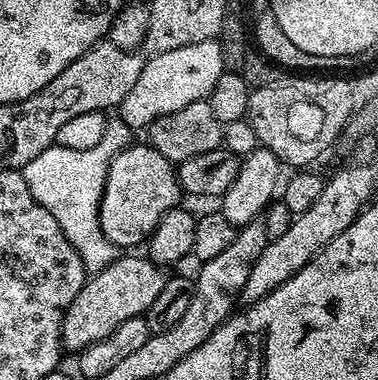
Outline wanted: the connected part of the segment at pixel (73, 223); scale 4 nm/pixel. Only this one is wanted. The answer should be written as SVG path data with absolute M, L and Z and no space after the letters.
M54 146L43 150L39 158L31 158L23 175L35 202L51 210L51 218L59 222L59 230L67 234L67 242L75 246L90 273L101 272L119 255L119 249L103 234L101 229L101 199L109 168L85 168L81 150Z

